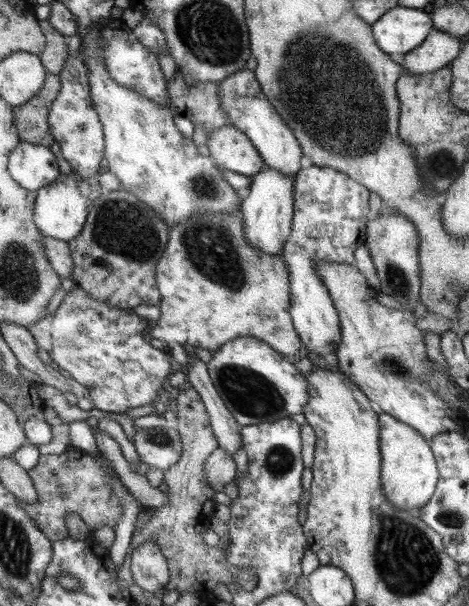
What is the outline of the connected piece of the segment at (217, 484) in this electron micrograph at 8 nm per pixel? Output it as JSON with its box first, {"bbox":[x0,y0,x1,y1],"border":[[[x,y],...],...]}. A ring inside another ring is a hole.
{"bbox":[205,448,237,491],"border":[[[216,448],[205,461],[205,473],[210,487],[216,491],[224,491],[227,483],[236,481],[237,465],[225,449]]]}

